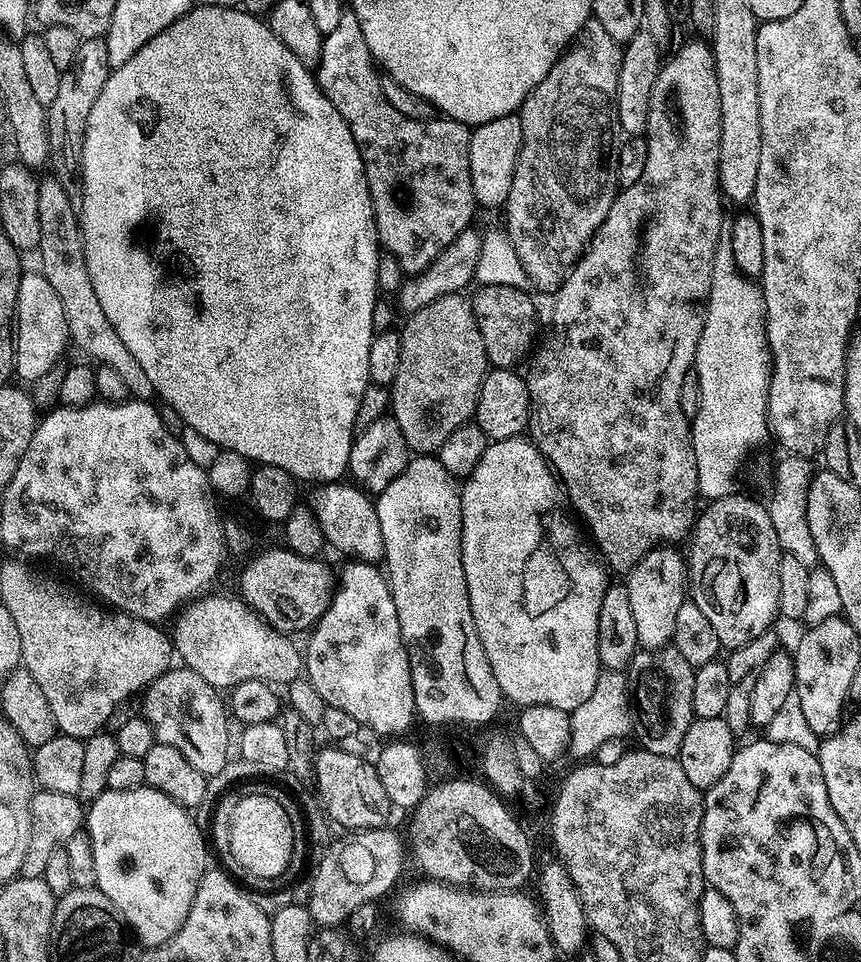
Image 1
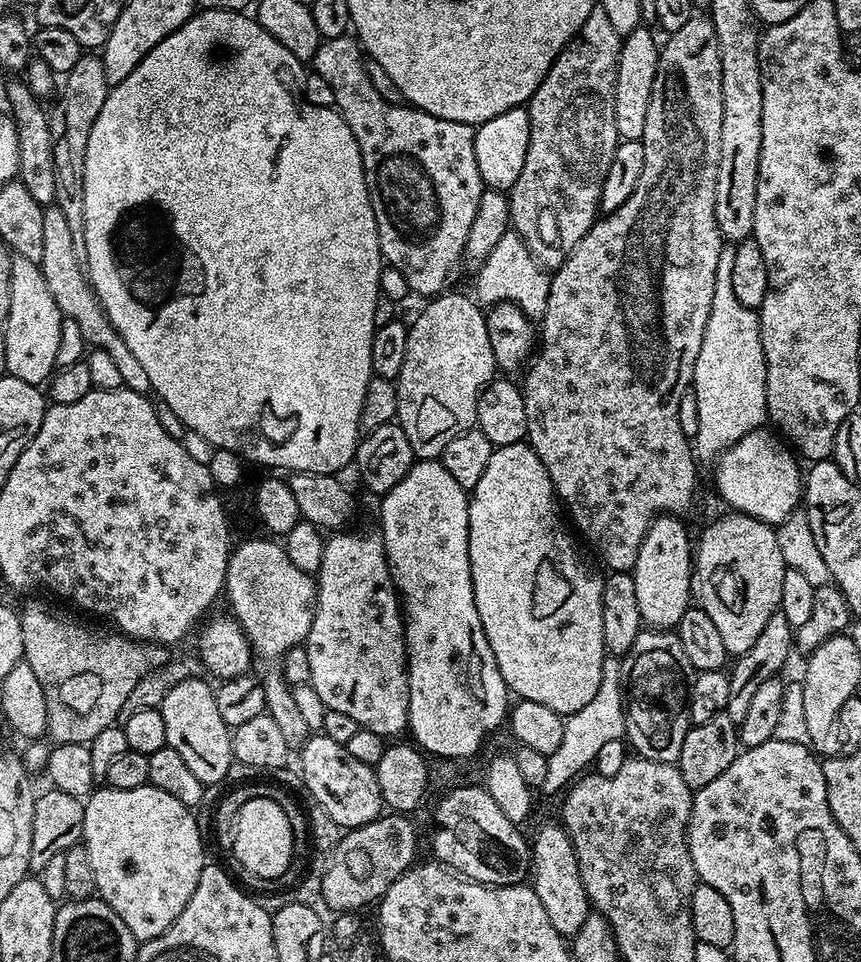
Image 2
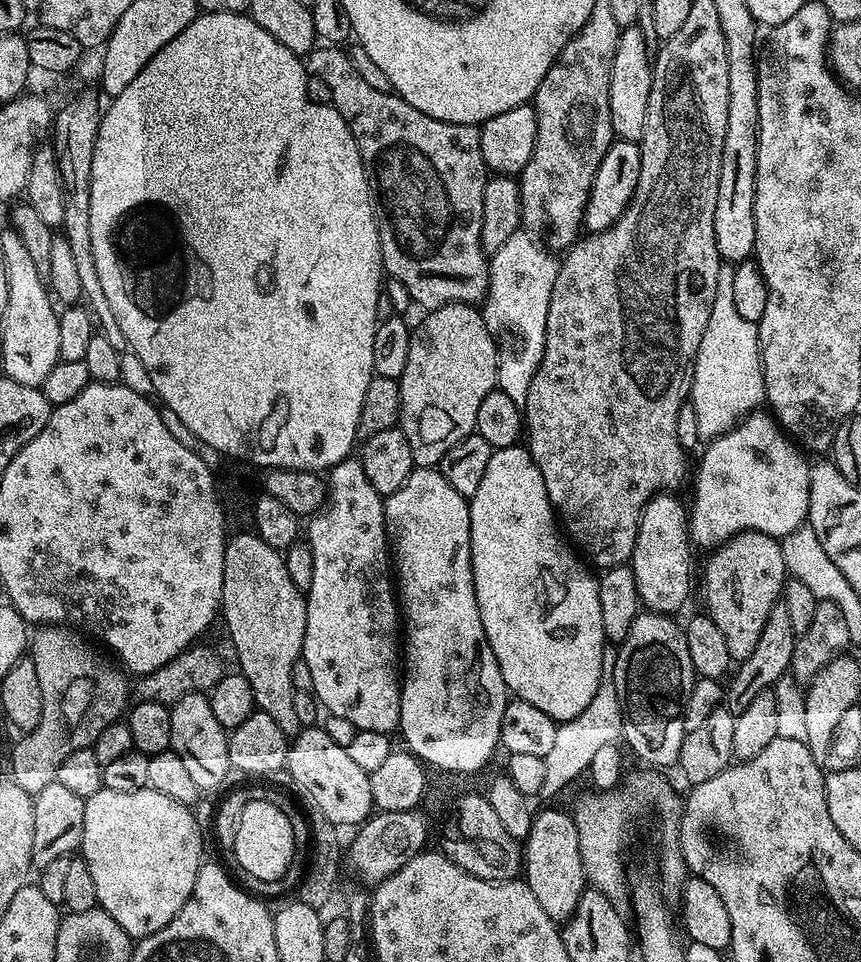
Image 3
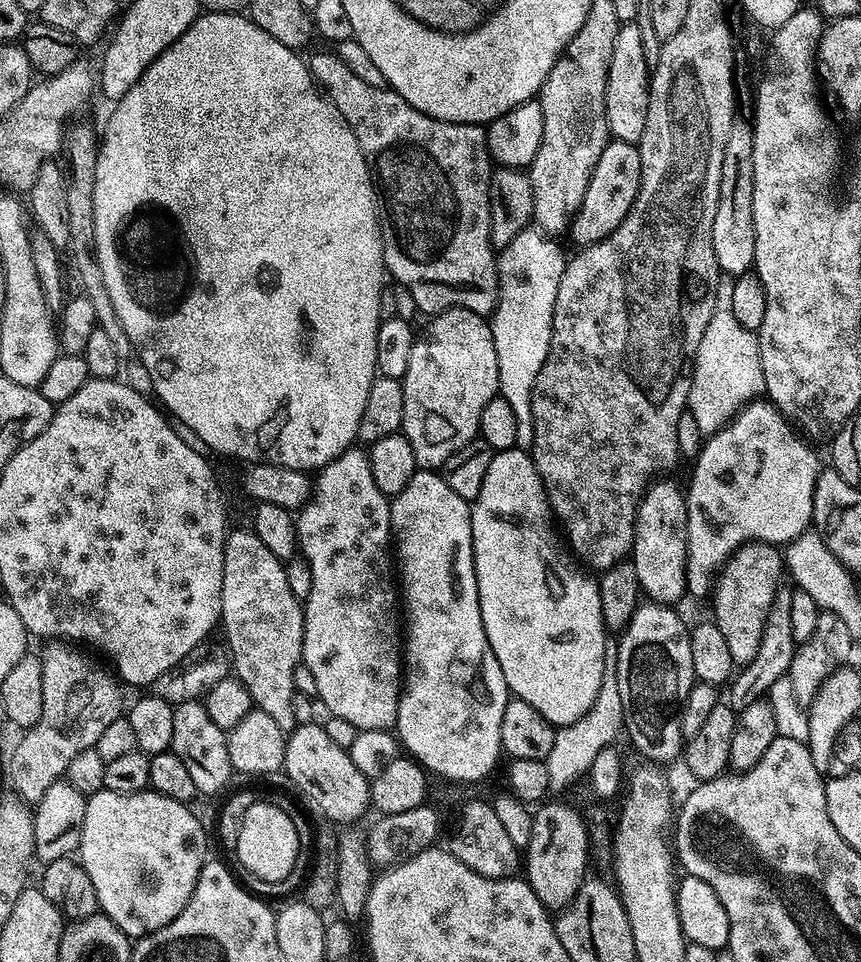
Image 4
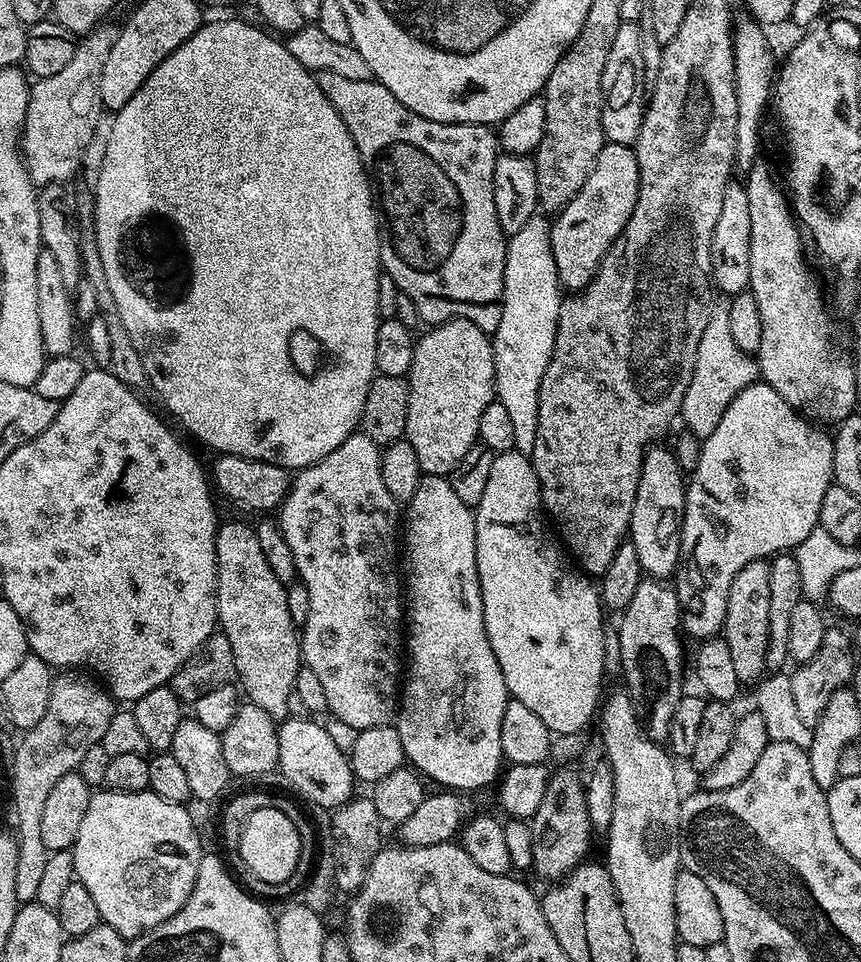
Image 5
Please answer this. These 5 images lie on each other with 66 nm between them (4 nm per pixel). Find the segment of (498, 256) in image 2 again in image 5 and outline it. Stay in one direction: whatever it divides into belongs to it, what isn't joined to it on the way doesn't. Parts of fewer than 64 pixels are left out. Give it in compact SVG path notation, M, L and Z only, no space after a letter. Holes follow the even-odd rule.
M535 214L521 229L508 236L506 250L506 270L504 271L504 298L500 302L502 318L491 337L494 354L494 378L496 379L495 399L506 406L514 425L514 449L531 457L534 438L538 438L538 392L542 386L542 374L550 366L554 350L554 338L558 330L558 310L562 299L562 289L558 278L558 266L554 266L554 250L550 246L552 226L549 217Z

